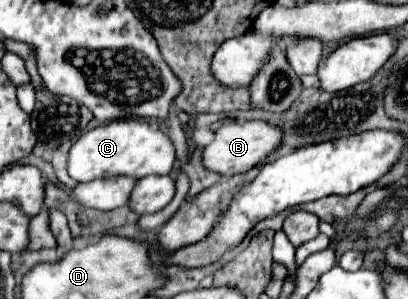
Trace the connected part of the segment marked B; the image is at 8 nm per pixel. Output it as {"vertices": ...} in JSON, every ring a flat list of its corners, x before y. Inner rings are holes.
{"vertices":[[246,121,244,125,240,123,224,123,214,131,214,139,212,143,208,143,202,151,202,163,208,171,220,173,220,175,236,175,236,173,246,173,248,169,252,169,254,165,264,165,264,157,268,157,280,143,282,139,282,131,276,125,264,123,264,121]]}

